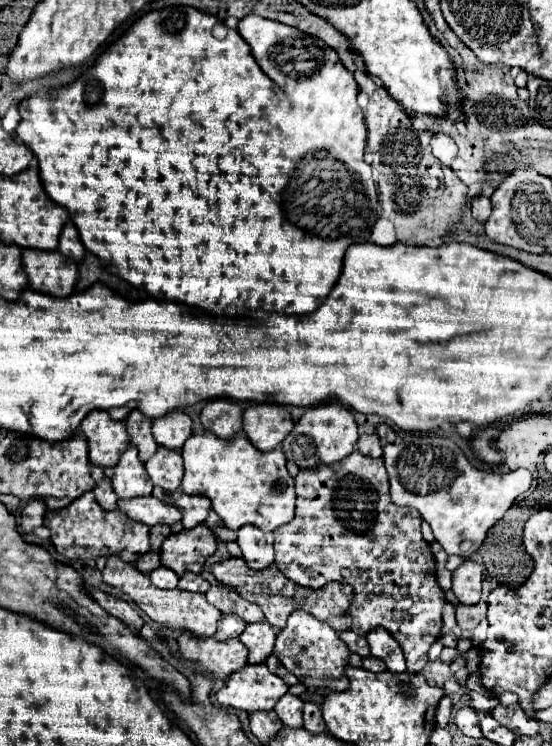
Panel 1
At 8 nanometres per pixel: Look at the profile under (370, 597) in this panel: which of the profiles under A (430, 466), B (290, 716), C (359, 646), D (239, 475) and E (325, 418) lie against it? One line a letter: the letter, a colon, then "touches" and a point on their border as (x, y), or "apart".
A: touches (389, 493)
B: apart
C: touches (357, 632)
D: touches (295, 508)
E: touches (329, 464)

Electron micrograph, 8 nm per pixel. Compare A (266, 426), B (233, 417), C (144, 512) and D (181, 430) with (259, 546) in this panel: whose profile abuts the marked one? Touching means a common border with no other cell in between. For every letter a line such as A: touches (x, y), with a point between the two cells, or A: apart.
A: apart
B: apart
C: apart
D: apart

